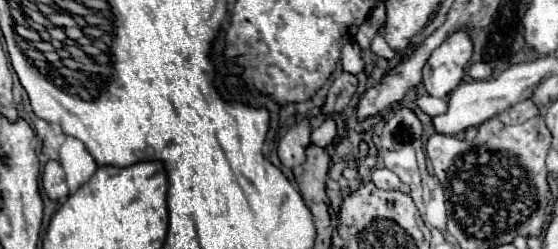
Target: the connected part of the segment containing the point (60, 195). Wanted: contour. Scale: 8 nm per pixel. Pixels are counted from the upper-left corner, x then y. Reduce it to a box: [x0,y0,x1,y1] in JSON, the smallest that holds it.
[43,161,69,201]

